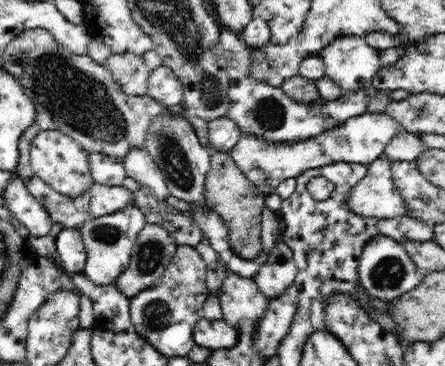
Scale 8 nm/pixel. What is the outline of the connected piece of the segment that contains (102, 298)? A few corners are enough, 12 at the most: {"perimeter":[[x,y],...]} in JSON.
{"perimeter":[[74,272],[75,289],[93,302],[97,330],[135,330],[131,298]]}

